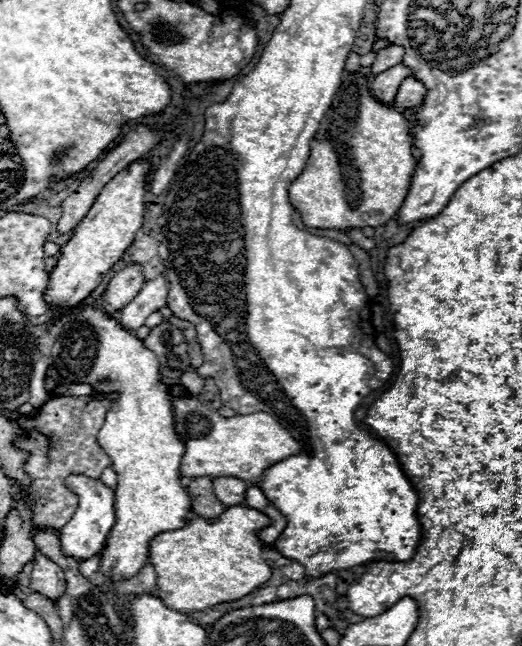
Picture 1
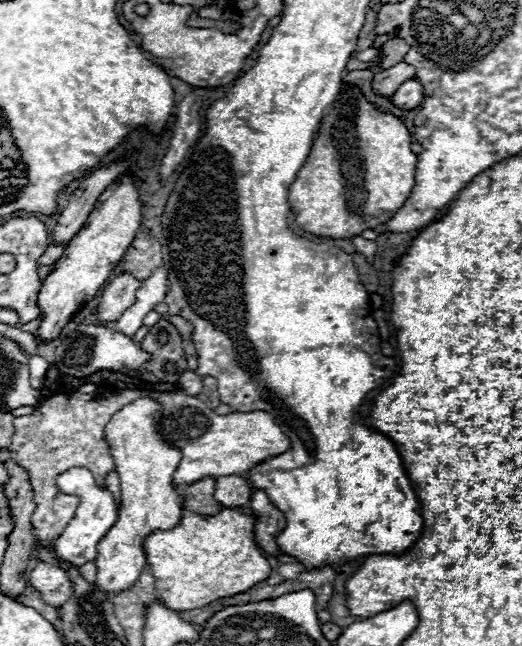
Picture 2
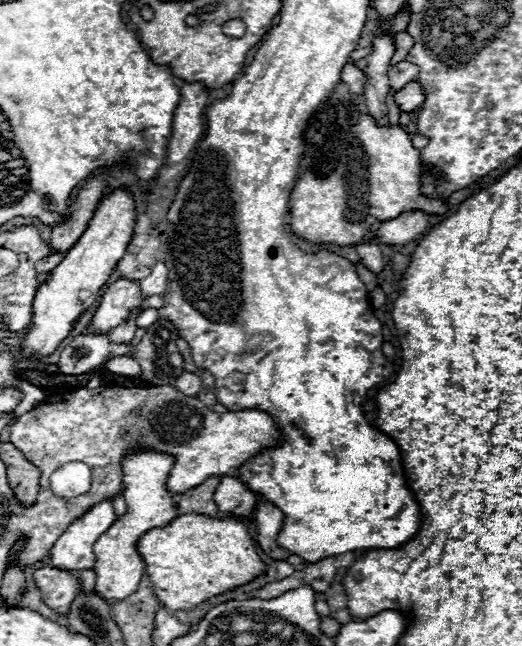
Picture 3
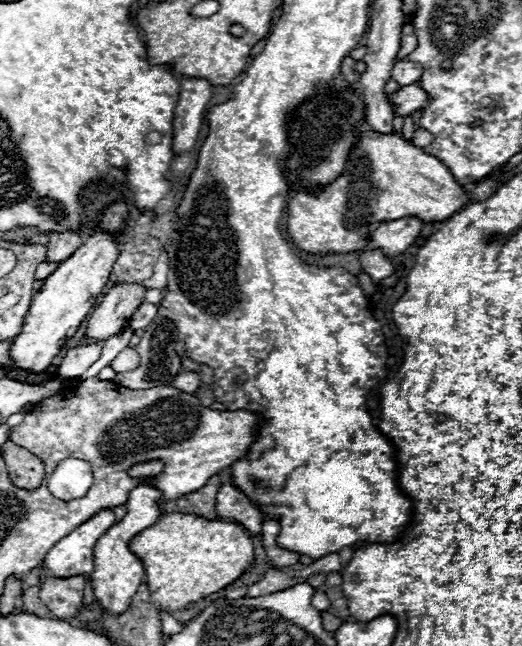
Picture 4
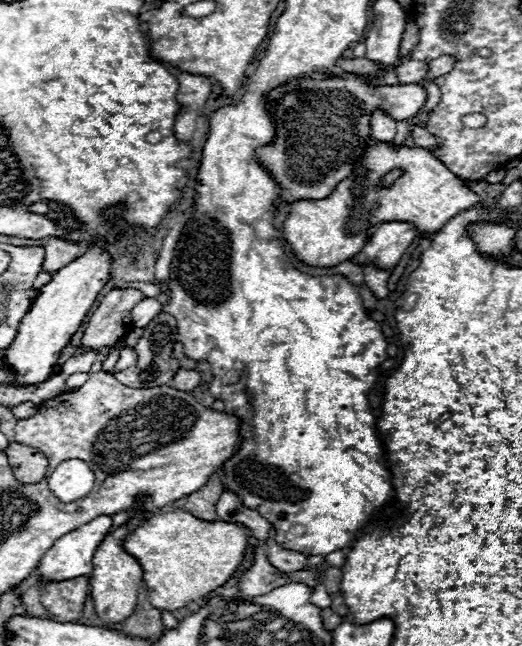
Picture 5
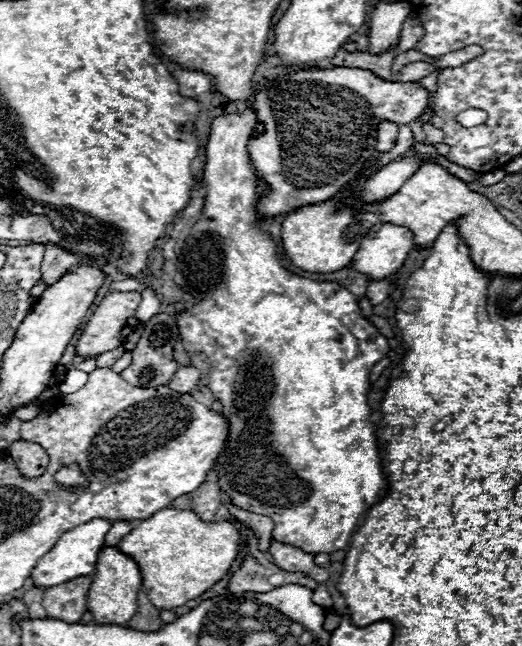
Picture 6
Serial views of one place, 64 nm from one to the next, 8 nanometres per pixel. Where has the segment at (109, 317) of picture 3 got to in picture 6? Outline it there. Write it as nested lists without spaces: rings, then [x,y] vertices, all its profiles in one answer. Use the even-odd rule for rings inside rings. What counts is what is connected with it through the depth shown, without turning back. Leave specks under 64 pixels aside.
[[[110,292],[110,294],[106,294],[104,300],[94,310],[94,314],[90,316],[82,336],[78,338],[76,354],[82,356],[82,358],[98,356],[102,352],[108,352],[108,350],[114,350],[114,348],[122,346],[126,336],[130,336],[134,332],[134,328],[138,326],[138,320],[134,318],[134,312],[136,312],[140,300],[142,300],[140,292]]]

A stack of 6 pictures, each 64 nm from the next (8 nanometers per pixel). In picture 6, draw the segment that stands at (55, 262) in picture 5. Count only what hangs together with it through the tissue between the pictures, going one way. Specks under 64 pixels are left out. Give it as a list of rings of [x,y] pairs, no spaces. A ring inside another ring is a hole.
[[[46,244],[46,254],[42,260],[42,278],[46,284],[54,284],[70,266],[78,264],[80,254],[72,254],[56,244]]]

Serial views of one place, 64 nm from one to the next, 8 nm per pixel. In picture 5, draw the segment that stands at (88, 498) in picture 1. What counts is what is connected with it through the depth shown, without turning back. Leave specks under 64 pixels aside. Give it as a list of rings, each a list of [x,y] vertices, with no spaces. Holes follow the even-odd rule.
[[[64,460],[48,478],[52,494],[60,500],[82,498],[94,486],[94,474],[84,460]],[[98,516],[94,520],[90,520],[88,524],[64,534],[42,558],[42,562],[38,564],[38,572],[42,578],[46,580],[54,580],[54,582],[62,582],[62,580],[70,580],[70,578],[78,578],[78,576],[90,576],[92,572],[92,558],[94,552],[98,548],[98,544],[102,542],[102,538],[110,532],[112,528],[112,516]]]

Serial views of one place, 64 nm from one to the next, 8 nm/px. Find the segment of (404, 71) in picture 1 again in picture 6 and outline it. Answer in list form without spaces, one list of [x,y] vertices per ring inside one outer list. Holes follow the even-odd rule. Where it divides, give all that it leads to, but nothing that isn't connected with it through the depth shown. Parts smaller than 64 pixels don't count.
[[[410,62],[398,72],[398,80],[400,82],[418,82],[420,78],[428,76],[432,70],[434,70],[434,66],[428,62]]]

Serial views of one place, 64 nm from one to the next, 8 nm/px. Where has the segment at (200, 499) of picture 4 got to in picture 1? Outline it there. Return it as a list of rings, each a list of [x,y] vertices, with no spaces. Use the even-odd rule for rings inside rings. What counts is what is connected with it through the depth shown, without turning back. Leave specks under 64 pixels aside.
[[[194,478],[194,480],[190,480],[188,482],[188,492],[190,492],[192,500],[194,500],[192,512],[198,514],[200,518],[216,518],[226,510],[226,506],[214,496],[210,478]]]

